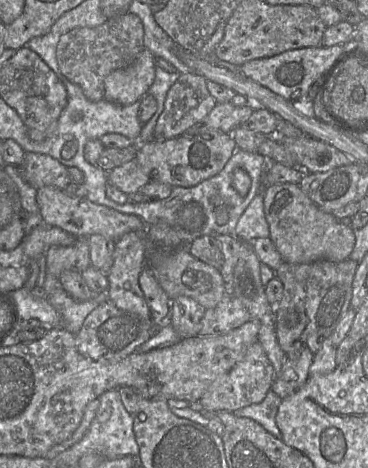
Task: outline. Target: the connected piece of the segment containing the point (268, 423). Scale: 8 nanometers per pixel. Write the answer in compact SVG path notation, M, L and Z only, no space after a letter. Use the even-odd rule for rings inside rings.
M271 389L262 402L235 410L233 414L237 417L249 418L257 422L274 437L281 439L282 435L275 421L281 401L282 399Z

